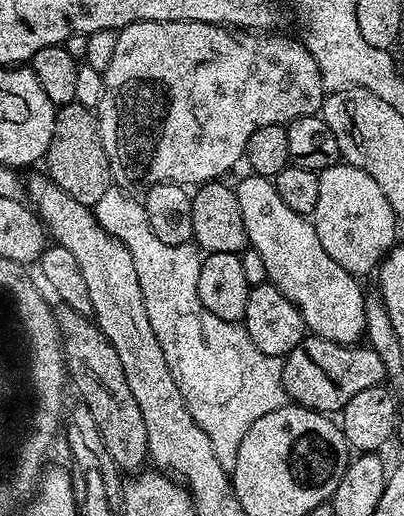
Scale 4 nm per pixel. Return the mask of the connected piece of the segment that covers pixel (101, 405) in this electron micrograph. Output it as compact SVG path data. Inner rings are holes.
M64 304L58 305L55 313L72 389L74 386L81 393L80 401L91 412L95 424L99 424L103 444L107 444L107 452L111 452L117 469L122 472L140 471L149 458L147 424L143 424L143 412L139 412L139 404L135 404L135 396L131 396L127 375L123 373L123 364L115 348L111 348L111 340L103 336L92 317L75 312Z

